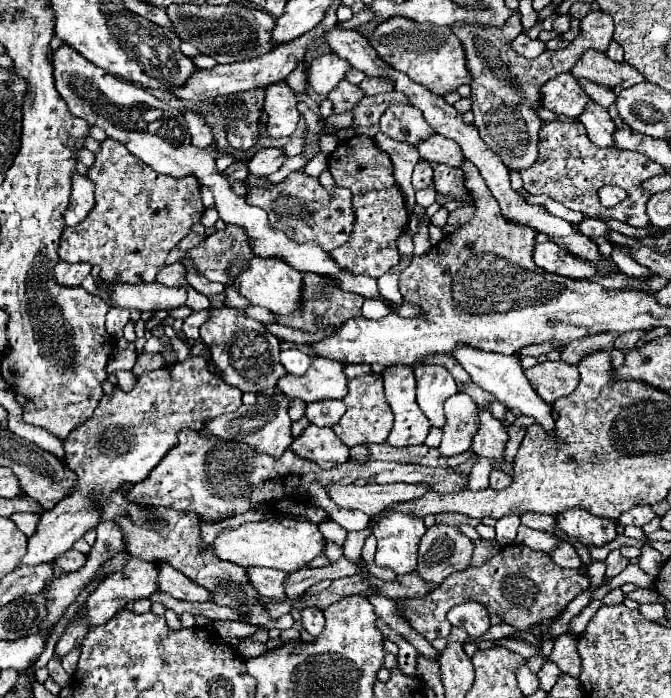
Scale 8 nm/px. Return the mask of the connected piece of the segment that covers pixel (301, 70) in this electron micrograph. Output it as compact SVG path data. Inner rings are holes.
M301 61L289 75L289 87L293 91L305 91L307 93L307 63Z

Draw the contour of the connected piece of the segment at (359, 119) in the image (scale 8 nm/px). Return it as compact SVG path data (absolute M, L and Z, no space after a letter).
M389 91L389 93L381 93L381 95L361 99L361 103L353 109L355 133L373 139L379 133L381 115L385 113L385 109L389 105L397 105L397 103L409 103L407 95L401 91Z

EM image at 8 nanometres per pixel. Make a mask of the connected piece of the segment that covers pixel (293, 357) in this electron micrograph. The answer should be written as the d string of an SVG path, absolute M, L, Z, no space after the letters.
M285 349L285 351L281 351L279 361L281 361L281 365L285 367L285 371L287 371L287 373L293 373L293 375L305 374L312 363L312 359L307 357L307 355L299 349Z

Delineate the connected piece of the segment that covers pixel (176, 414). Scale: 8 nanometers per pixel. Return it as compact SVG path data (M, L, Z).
M189 355L183 363L175 363L149 375L141 375L131 393L115 389L113 397L103 395L93 419L83 423L69 435L65 445L67 467L77 473L77 485L71 495L57 503L51 511L45 511L37 533L29 537L29 547L21 565L39 565L57 559L57 555L69 551L85 531L95 529L101 521L97 511L97 497L119 491L125 483L135 485L143 481L149 471L161 461L161 455L177 443L177 431L181 427L201 429L205 419L231 413L241 407L241 391L227 385L221 377L209 373L205 357Z

